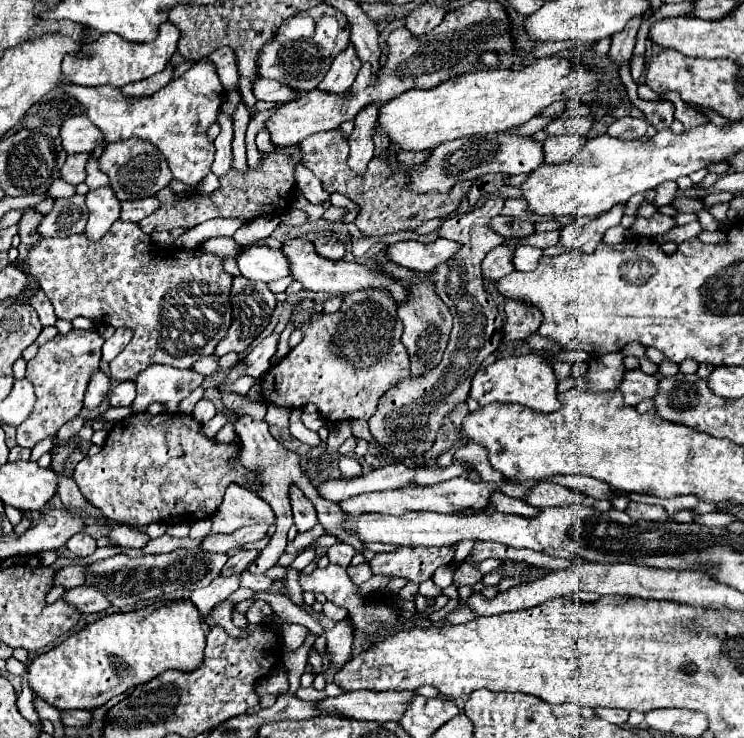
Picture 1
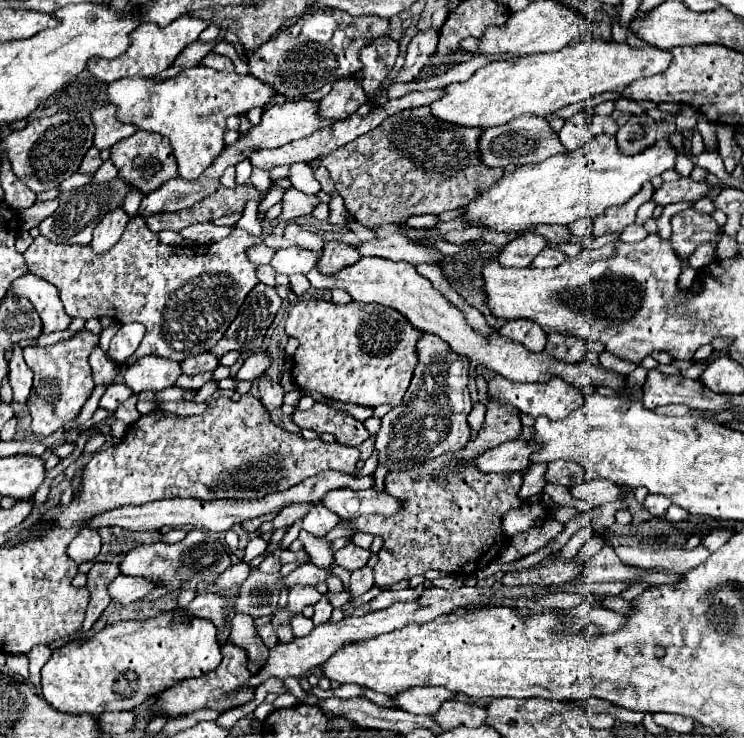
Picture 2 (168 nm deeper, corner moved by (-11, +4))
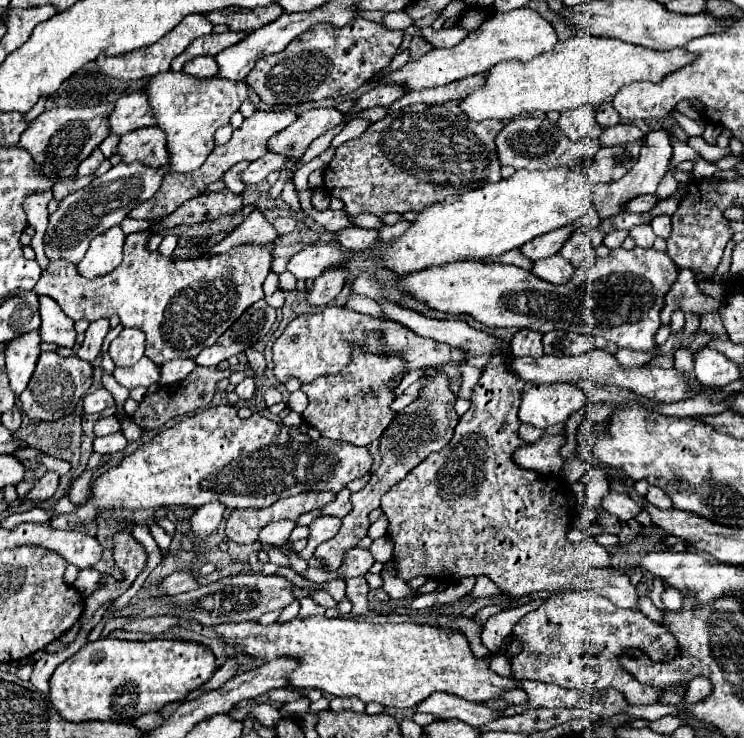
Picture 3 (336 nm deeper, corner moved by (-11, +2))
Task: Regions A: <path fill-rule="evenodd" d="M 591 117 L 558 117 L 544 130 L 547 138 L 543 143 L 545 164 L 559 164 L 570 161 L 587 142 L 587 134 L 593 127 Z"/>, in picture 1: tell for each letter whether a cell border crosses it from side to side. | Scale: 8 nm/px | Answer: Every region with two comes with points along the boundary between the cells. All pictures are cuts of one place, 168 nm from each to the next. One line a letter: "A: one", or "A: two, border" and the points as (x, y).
A: two, border (547, 136), (549, 134), (559, 135), (568, 133), (585, 136)

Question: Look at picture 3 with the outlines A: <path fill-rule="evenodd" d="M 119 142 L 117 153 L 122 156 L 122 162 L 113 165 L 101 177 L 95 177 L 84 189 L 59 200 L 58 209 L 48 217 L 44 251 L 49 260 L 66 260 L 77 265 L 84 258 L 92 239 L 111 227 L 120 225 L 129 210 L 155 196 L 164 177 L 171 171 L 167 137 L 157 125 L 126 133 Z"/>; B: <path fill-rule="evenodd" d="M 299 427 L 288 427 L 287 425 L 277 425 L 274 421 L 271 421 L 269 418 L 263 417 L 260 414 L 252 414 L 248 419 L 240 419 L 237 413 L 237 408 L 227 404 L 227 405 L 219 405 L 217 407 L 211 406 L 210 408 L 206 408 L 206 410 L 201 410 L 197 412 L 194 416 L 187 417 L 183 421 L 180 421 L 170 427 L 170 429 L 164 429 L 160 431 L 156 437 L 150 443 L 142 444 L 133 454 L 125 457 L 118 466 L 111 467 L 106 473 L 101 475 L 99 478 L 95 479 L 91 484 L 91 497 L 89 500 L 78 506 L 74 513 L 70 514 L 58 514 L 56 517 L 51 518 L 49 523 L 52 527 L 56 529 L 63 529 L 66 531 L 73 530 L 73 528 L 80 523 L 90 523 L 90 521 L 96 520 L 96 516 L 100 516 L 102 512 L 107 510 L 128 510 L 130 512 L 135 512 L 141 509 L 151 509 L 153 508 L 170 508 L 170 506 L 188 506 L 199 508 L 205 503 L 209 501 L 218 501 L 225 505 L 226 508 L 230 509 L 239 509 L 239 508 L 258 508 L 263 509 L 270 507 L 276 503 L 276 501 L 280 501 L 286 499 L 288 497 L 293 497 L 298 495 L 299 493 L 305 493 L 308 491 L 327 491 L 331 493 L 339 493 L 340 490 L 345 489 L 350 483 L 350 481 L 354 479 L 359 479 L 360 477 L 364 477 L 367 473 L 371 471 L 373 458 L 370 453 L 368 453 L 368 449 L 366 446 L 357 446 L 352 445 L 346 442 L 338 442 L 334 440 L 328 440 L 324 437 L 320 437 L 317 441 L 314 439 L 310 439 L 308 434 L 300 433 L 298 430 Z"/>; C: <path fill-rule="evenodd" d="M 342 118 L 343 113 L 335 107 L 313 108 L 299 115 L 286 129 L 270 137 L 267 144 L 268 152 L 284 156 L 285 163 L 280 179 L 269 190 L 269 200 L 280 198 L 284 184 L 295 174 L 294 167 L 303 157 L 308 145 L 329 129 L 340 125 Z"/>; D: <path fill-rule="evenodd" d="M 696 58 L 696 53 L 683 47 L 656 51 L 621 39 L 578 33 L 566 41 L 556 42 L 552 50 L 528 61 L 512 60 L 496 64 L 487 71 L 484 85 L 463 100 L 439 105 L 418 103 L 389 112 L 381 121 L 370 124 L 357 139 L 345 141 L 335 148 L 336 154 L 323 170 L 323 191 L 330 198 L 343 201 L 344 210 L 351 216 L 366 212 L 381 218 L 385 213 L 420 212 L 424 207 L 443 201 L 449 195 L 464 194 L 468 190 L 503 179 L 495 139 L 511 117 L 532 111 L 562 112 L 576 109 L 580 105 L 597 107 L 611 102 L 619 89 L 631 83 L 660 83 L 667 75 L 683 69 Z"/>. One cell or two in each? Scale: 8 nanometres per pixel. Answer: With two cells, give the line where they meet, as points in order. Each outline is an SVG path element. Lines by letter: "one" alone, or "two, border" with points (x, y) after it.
A: two, border (169, 158), (161, 166), (145, 164), (142, 161), (122, 162)
B: one
C: one
D: two, border (461, 100), (458, 103), (459, 107), (474, 120), (498, 119), (505, 121)

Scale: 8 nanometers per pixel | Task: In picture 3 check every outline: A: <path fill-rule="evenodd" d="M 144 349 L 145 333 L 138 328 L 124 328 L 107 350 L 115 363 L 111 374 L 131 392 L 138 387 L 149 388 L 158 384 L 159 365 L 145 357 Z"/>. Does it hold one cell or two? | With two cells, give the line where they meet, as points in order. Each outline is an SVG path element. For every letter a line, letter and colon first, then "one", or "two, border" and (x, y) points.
A: two, border (144, 356), (133, 364), (115, 366)

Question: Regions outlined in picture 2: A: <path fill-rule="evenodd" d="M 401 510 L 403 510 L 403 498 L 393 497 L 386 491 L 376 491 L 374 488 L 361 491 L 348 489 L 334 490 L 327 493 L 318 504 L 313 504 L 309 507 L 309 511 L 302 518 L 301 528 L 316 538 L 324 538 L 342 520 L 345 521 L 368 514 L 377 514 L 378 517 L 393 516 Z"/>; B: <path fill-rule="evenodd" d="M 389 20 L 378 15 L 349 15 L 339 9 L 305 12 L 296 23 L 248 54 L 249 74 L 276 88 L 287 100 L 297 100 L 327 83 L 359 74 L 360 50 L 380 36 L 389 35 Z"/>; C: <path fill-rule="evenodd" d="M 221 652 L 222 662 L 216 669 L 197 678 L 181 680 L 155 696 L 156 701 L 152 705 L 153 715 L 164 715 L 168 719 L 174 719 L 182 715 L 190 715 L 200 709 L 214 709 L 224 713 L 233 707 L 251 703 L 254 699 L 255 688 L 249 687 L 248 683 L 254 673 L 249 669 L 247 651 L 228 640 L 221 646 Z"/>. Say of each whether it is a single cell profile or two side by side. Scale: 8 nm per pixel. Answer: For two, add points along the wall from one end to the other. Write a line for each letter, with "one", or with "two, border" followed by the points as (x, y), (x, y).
A: two, border (319, 503), (335, 512), (342, 519)
B: one
C: one

